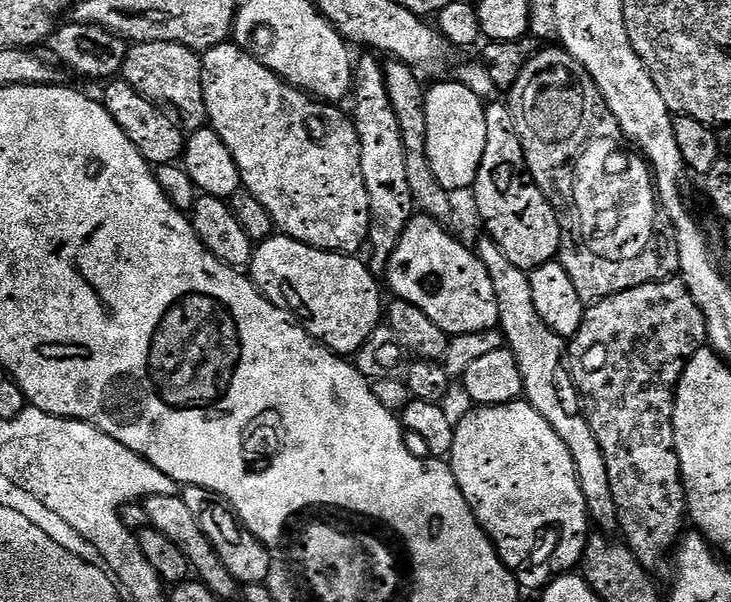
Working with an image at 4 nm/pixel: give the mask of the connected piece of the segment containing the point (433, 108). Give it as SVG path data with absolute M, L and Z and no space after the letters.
M436 84L427 89L425 98L426 110L426 154L429 156L430 168L440 186L451 194L457 194L463 188L471 189L476 183L476 175L482 162L482 154L486 150L486 104L480 100L474 90L464 84Z

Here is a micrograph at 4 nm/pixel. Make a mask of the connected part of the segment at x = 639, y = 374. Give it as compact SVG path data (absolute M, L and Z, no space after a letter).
M671 278L652 284L640 282L635 288L589 303L584 309L582 326L566 348L566 367L580 393L584 417L606 458L610 491L614 493L614 506L618 506L619 535L644 569L653 574L659 574L667 566L668 555L673 555L686 532L688 503L684 497L684 479L680 477L672 419L676 386L690 358L705 347L707 339L706 318L698 302L694 302L683 279Z

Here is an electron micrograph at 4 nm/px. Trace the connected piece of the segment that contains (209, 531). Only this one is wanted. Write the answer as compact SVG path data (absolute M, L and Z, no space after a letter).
M193 484L183 489L182 495L186 506L194 514L194 518L198 518L198 524L202 526L206 538L210 538L212 548L222 558L222 564L235 577L237 585L265 583L272 569L274 557L267 546L240 521L231 504L223 500L217 492L211 492L202 486Z

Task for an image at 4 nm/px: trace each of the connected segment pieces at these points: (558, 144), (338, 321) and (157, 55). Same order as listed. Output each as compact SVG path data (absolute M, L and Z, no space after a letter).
M560 46L545 47L532 56L522 74L518 76L518 82L514 82L509 96L512 97L507 97L506 103L512 111L514 126L532 181L542 190L542 194L557 215L575 218L580 213L580 203L576 201L576 184L580 185L580 162L584 160L591 147L603 143L604 138L611 137L608 136L611 132L620 132L614 114L606 106L594 78L590 78L587 70Z
M274 234L269 240L255 245L250 265L250 279L256 289L276 308L281 308L289 317L295 318L301 328L305 328L319 344L329 348L338 356L351 357L370 338L375 328L382 324L382 304L380 308L380 288L371 267L352 254L323 252L311 248L283 234Z
M174 42L132 44L126 54L122 79L142 98L151 100L186 134L197 132L208 124L204 97L204 62L201 53Z

